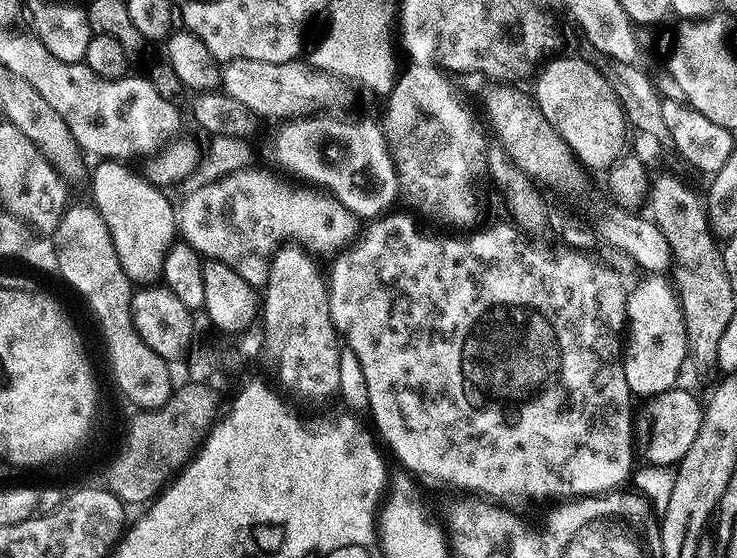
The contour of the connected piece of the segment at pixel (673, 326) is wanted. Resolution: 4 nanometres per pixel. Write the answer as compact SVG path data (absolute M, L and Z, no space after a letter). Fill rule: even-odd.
M648 274L628 294L626 343L622 348L624 373L633 397L655 398L677 387L684 359L689 359L690 345L684 312L676 289L663 275ZM665 279L666 281L664 281Z

